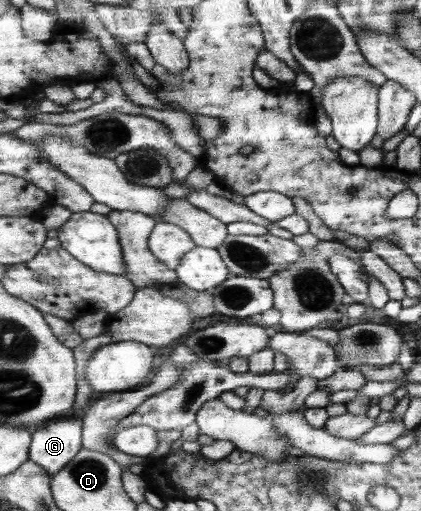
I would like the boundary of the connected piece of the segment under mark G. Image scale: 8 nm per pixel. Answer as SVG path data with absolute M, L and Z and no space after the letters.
M81 417L58 419L40 426L34 432L31 460L45 467L51 475L57 475L84 450L84 420Z

